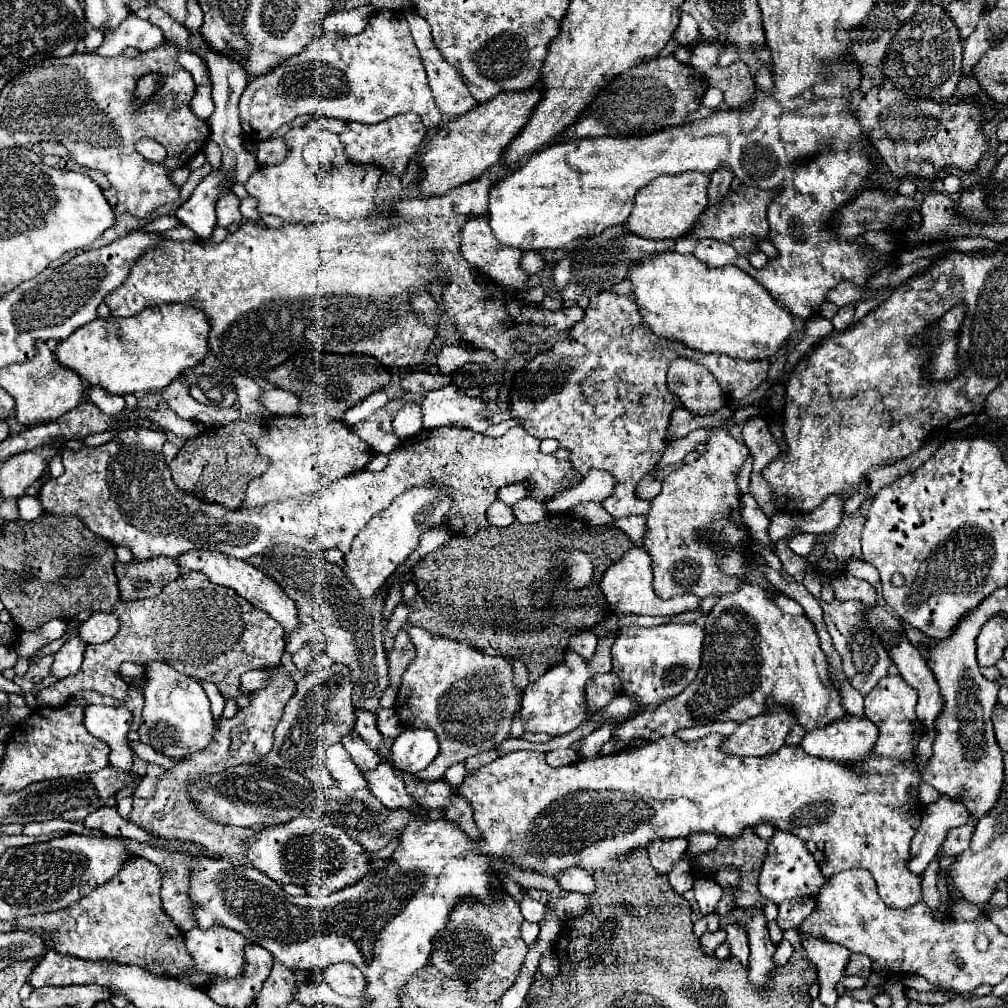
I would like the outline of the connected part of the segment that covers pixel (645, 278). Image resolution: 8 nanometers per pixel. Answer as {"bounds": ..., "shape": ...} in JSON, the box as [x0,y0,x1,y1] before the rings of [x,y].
{"bounds":[628,253,794,361],"shape":[[[662,253],[630,269],[628,279],[636,287],[640,315],[652,333],[678,339],[696,351],[760,361],[780,351],[794,331],[792,313],[776,305],[762,285],[732,265],[712,269],[698,263],[694,255]]]}

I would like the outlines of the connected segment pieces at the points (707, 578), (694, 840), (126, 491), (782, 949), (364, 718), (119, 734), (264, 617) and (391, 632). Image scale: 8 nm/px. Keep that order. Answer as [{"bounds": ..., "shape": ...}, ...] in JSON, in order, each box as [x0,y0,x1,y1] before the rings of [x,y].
[{"bounds":[644,429,770,599],"shape":[[[716,429],[706,445],[708,451],[694,463],[682,465],[662,479],[662,489],[650,501],[650,511],[646,513],[644,549],[652,559],[652,585],[658,597],[692,593],[704,599],[710,593],[732,593],[732,589],[738,589],[744,581],[770,587],[758,569],[766,563],[756,553],[752,553],[756,569],[748,573],[748,577],[724,577],[720,569],[716,569],[716,555],[708,545],[710,539],[730,549],[748,543],[748,529],[740,517],[740,493],[734,483],[738,469],[748,457],[748,447],[738,443],[726,429]]]},{"bounds":[688,833,718,863],"shape":[[[692,833],[688,837],[690,841],[690,853],[688,853],[688,861],[694,863],[694,857],[698,857],[700,851],[708,851],[714,849],[714,843],[718,841],[718,837],[714,833]]]},{"bounds":[38,425,578,559],"shape":[[[520,425],[512,427],[508,433],[496,439],[488,439],[476,431],[464,429],[464,427],[440,427],[432,431],[420,431],[418,435],[406,439],[394,453],[390,453],[390,463],[380,473],[360,471],[346,475],[338,481],[334,481],[328,487],[322,487],[314,493],[308,493],[300,499],[286,499],[278,503],[270,503],[264,507],[254,509],[236,509],[234,513],[218,503],[208,503],[204,499],[198,499],[192,493],[186,493],[178,489],[178,485],[172,481],[170,469],[162,457],[162,443],[166,441],[166,435],[162,431],[150,431],[144,427],[128,427],[116,433],[112,441],[100,447],[84,447],[82,451],[70,451],[66,449],[62,453],[64,463],[64,475],[58,479],[52,479],[44,483],[44,487],[38,493],[38,499],[46,513],[72,513],[82,519],[82,523],[94,531],[96,535],[102,535],[104,539],[110,539],[114,545],[126,545],[136,559],[148,559],[148,557],[178,557],[182,553],[188,553],[192,549],[212,549],[220,551],[224,555],[232,555],[236,559],[250,559],[252,555],[260,555],[266,549],[288,543],[296,545],[308,551],[320,551],[338,547],[340,551],[348,553],[352,539],[364,529],[364,525],[380,511],[386,509],[392,503],[392,497],[398,497],[404,489],[412,489],[412,485],[442,485],[452,495],[452,507],[448,515],[444,517],[444,525],[456,533],[456,535],[470,535],[484,527],[486,523],[486,509],[490,503],[496,501],[496,491],[508,483],[514,481],[532,481],[532,497],[538,501],[548,501],[554,495],[558,495],[562,489],[568,489],[578,483],[576,471],[572,469],[570,461],[558,461],[554,455],[544,455],[538,451],[540,439],[530,437]]]},{"bounds":[772,939,792,965],"shape":[[[782,939],[778,945],[776,945],[776,951],[774,951],[774,955],[772,955],[772,961],[774,961],[774,965],[786,965],[788,963],[788,959],[790,959],[790,955],[792,955],[792,945],[786,941],[786,939]]]},{"bounds":[354,709,384,751],"shape":[[[354,709],[354,731],[376,751],[376,745],[384,741],[380,731],[376,729],[376,715],[364,709]]]},{"bounds":[84,705,132,771],"shape":[[[90,705],[84,712],[84,723],[90,733],[108,743],[110,765],[116,765],[122,771],[132,767],[132,749],[128,731],[132,725],[132,713],[124,706],[112,707]]]},{"bounds":[36,571,284,709],"shape":[[[192,571],[182,573],[176,581],[168,583],[158,597],[130,601],[130,603],[122,601],[120,605],[116,605],[114,613],[122,621],[120,631],[108,643],[88,645],[84,651],[82,667],[76,675],[72,675],[68,679],[60,679],[60,681],[52,683],[50,687],[38,691],[36,699],[38,699],[40,707],[60,707],[68,699],[80,695],[82,691],[96,691],[96,693],[110,695],[116,699],[124,699],[128,693],[128,685],[116,677],[120,663],[122,661],[146,663],[146,661],[158,659],[158,661],[166,661],[176,671],[180,671],[188,677],[196,677],[196,679],[214,683],[226,699],[236,699],[240,709],[244,709],[244,705],[248,705],[250,695],[240,693],[240,675],[250,669],[262,669],[262,667],[280,663],[280,657],[284,651],[284,641],[282,641],[284,629],[268,613],[256,609],[250,601],[244,601],[244,597],[240,597],[234,589],[210,583],[204,573],[192,573]]]},{"bounds":[384,603,410,655],"shape":[[[400,603],[400,605],[392,611],[392,617],[388,619],[388,625],[386,625],[386,631],[384,631],[384,649],[386,649],[386,655],[392,653],[392,643],[394,643],[396,635],[398,635],[398,631],[406,625],[408,613],[410,613],[410,609],[408,609],[408,605],[404,605],[404,603]]]}]

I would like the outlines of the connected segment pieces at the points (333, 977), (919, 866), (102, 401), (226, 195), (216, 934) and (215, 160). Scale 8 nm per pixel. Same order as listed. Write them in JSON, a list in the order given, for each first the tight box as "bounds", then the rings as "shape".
[{"bounds":[324,963,364,997],"shape":[[[336,963],[324,971],[324,981],[332,991],[344,997],[360,997],[364,991],[364,975],[352,963]]]},{"bounds":[908,797,968,875],"shape":[[[940,797],[936,803],[926,805],[922,813],[922,825],[910,843],[910,861],[908,869],[914,875],[922,875],[928,863],[938,853],[946,833],[952,827],[968,823],[968,813],[964,805],[952,801],[950,797]]]},{"bounds":[88,385,124,415],"shape":[[[90,385],[88,387],[88,397],[92,403],[96,403],[104,413],[110,415],[120,415],[124,411],[124,399],[120,395],[112,395],[100,385]]]},{"bounds":[216,187,242,227],"shape":[[[226,187],[224,193],[220,193],[220,199],[216,203],[216,217],[218,217],[220,227],[228,227],[242,219],[238,205],[240,205],[240,199],[232,193],[232,189]]]},{"bounds":[186,925,246,983],"shape":[[[216,925],[206,931],[196,927],[186,937],[186,949],[194,957],[194,969],[210,973],[210,983],[236,977],[244,969],[246,939],[242,933]]]},{"bounds":[203,141,222,171],"shape":[[[208,141],[203,149],[206,160],[211,164],[212,171],[216,171],[221,166],[222,153],[220,147],[213,141]]]}]

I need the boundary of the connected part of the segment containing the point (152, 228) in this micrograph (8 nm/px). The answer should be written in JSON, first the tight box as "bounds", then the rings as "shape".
{"bounds":[139,215,181,233],"shape":[[[173,215],[161,216],[156,218],[153,222],[149,223],[145,227],[140,227],[139,231],[163,233],[171,228],[181,225],[180,221]]]}

